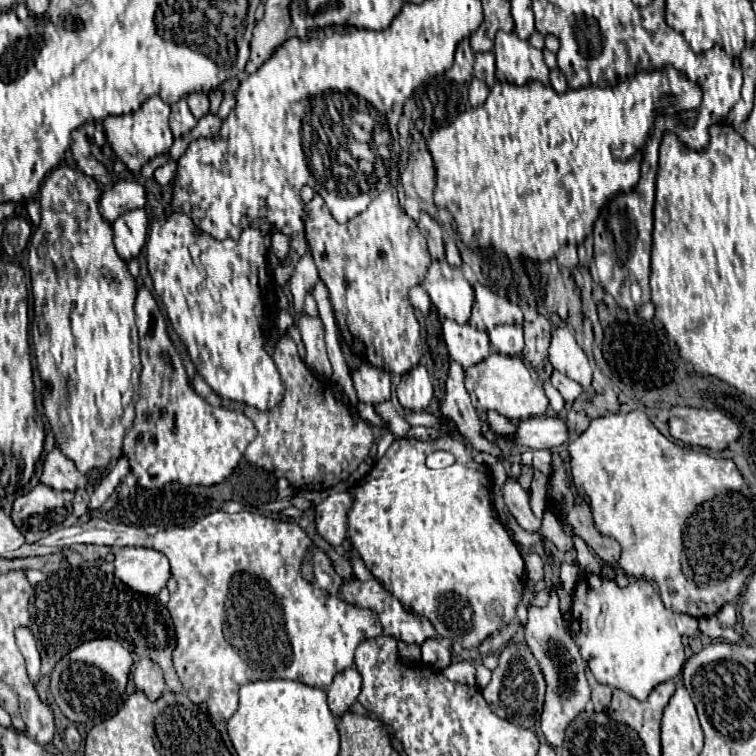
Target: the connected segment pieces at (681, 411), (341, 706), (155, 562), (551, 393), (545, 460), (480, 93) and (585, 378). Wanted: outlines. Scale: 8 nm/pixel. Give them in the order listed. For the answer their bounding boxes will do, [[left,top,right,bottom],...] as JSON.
[[669,407,739,451],[327,667,361,717],[115,547,169,595],[545,381,565,413],[532,450,552,476],[469,79,489,107],[549,327,593,389]]

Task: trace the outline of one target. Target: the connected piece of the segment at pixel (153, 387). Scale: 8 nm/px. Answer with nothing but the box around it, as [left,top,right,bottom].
[123,287,257,489]

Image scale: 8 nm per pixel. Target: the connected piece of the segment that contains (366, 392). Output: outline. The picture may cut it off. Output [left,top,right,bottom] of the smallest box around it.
[353,363,391,405]

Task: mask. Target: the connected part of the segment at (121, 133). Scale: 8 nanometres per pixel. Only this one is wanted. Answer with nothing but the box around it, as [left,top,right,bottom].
[103,97,173,173]

